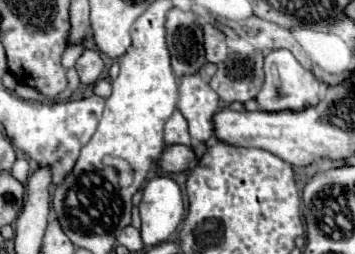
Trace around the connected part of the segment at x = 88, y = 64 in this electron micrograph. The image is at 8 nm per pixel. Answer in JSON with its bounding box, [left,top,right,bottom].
[75,50,103,86]

